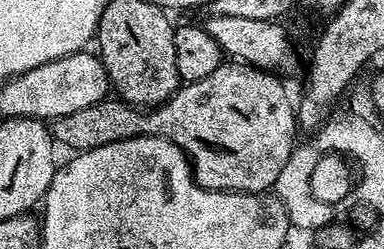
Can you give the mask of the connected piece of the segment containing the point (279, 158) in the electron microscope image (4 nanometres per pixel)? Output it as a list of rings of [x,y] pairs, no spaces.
[[[228,59],[210,71],[206,79],[181,84],[176,94],[163,105],[141,107],[119,99],[105,99],[94,103],[94,107],[74,111],[74,115],[59,117],[51,122],[50,128],[59,144],[61,141],[66,148],[72,149],[68,151],[106,147],[106,143],[118,143],[141,135],[161,137],[177,145],[188,156],[192,175],[202,187],[223,193],[264,193],[275,186],[278,175],[282,175],[282,167],[286,167],[286,159],[290,159],[298,144],[294,97],[288,94],[287,87],[279,79],[275,72]]]

